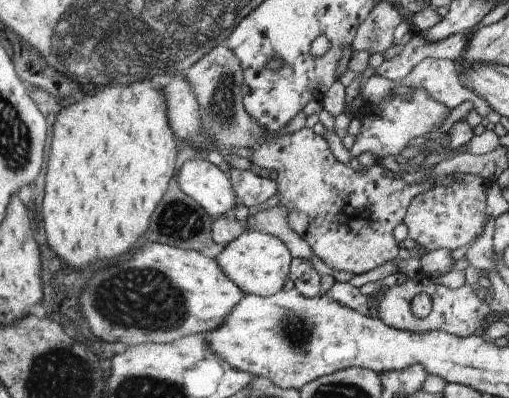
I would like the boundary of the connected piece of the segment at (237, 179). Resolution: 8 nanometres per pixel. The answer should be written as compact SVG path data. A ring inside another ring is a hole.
M213 150L205 155L209 162L217 165L222 171L228 173L233 185L233 191L242 205L249 210L254 210L259 205L266 203L270 197L279 193L278 181L262 178L253 171L235 169L227 163L227 157L220 155L218 150Z

